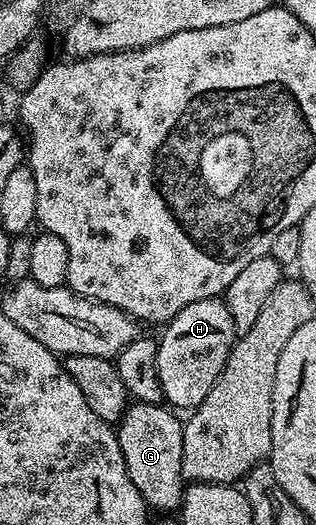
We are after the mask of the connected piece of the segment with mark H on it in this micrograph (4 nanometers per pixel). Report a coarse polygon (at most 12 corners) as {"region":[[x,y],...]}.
{"region":[[222,299],[167,321],[155,361],[163,399],[197,409],[237,339]]}

